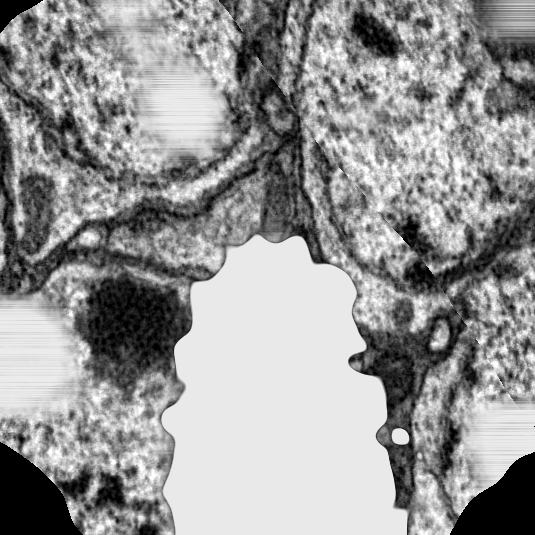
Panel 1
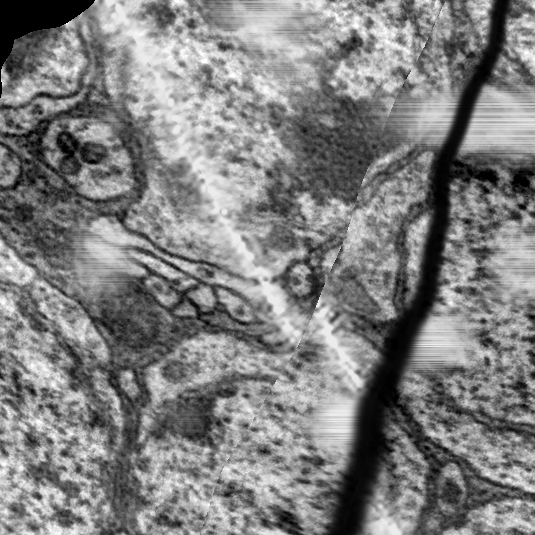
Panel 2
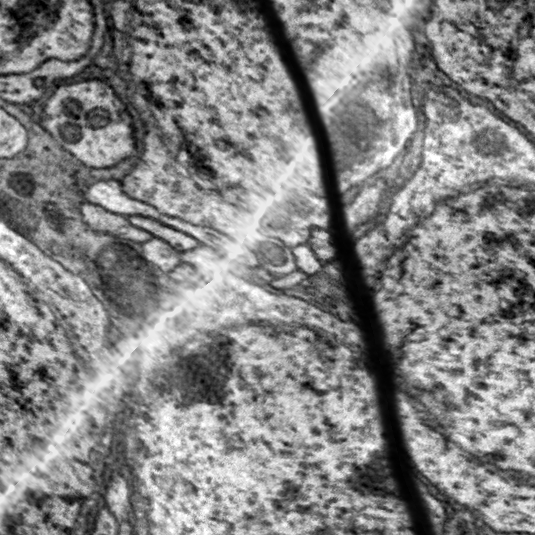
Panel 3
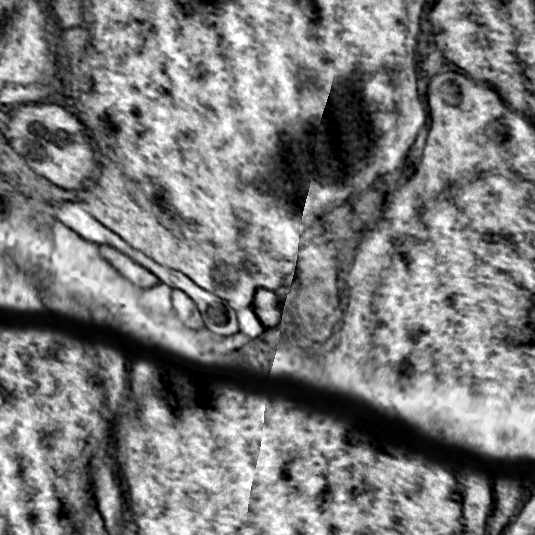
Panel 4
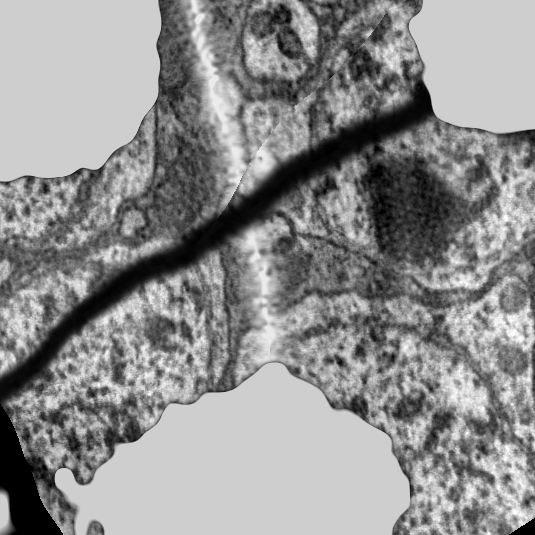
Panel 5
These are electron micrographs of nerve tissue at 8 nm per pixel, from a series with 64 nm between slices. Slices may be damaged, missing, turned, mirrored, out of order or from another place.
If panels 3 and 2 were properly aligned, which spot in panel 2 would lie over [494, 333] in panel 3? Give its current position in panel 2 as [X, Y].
[484, 297]

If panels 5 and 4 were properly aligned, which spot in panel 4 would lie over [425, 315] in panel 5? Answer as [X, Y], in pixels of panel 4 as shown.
[416, 184]

